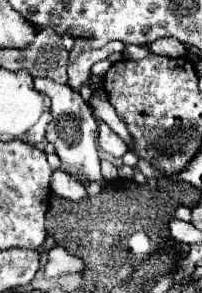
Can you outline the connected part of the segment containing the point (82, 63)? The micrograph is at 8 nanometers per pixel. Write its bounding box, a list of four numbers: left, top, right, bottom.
[67,38,125,92]

